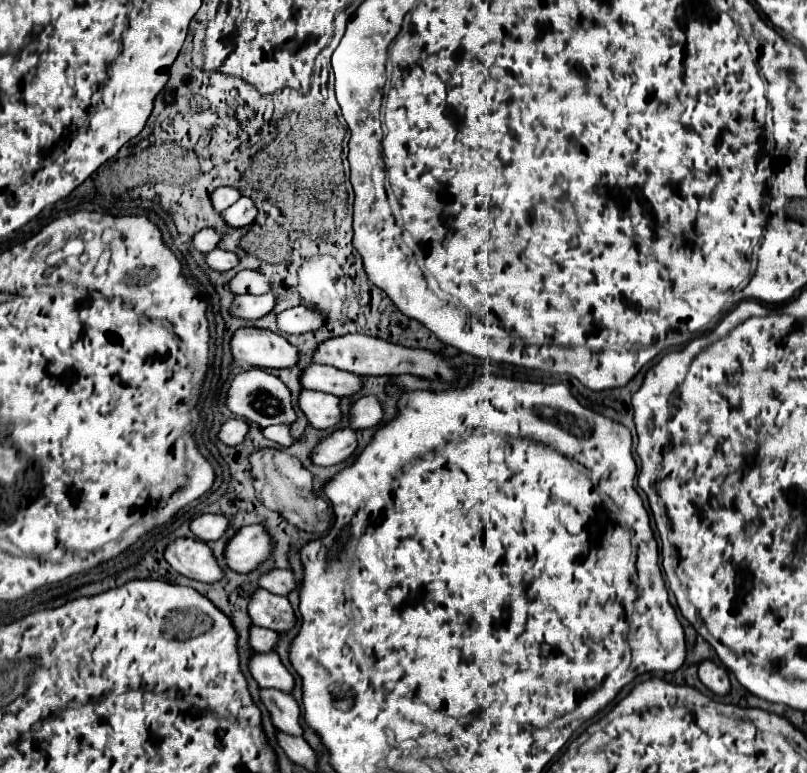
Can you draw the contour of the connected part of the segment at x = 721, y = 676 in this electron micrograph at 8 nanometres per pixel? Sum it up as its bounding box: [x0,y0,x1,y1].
[699,660,729,694]

